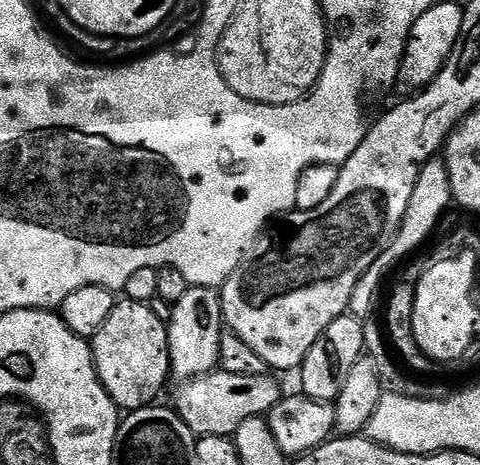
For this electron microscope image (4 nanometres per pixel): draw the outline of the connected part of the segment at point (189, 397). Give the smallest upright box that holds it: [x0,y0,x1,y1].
[173,371,284,438]

